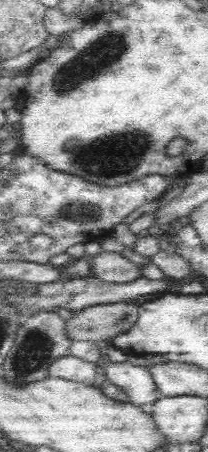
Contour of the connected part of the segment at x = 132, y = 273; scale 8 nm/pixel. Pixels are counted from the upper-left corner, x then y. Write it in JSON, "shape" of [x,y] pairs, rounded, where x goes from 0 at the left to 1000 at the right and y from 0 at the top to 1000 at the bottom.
{"shape":[[[486,546],[438,575],[433,608],[529,626],[596,626],[635,617],[663,617],[673,602],[654,584],[635,582],[582,560],[534,558]]]}

